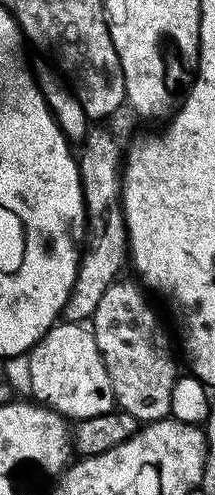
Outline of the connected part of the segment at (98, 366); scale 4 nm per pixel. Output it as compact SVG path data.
M61 321L46 332L27 353L30 362L31 397L47 408L77 422L96 414L115 411L112 383L104 358L96 345L93 329L83 323Z

